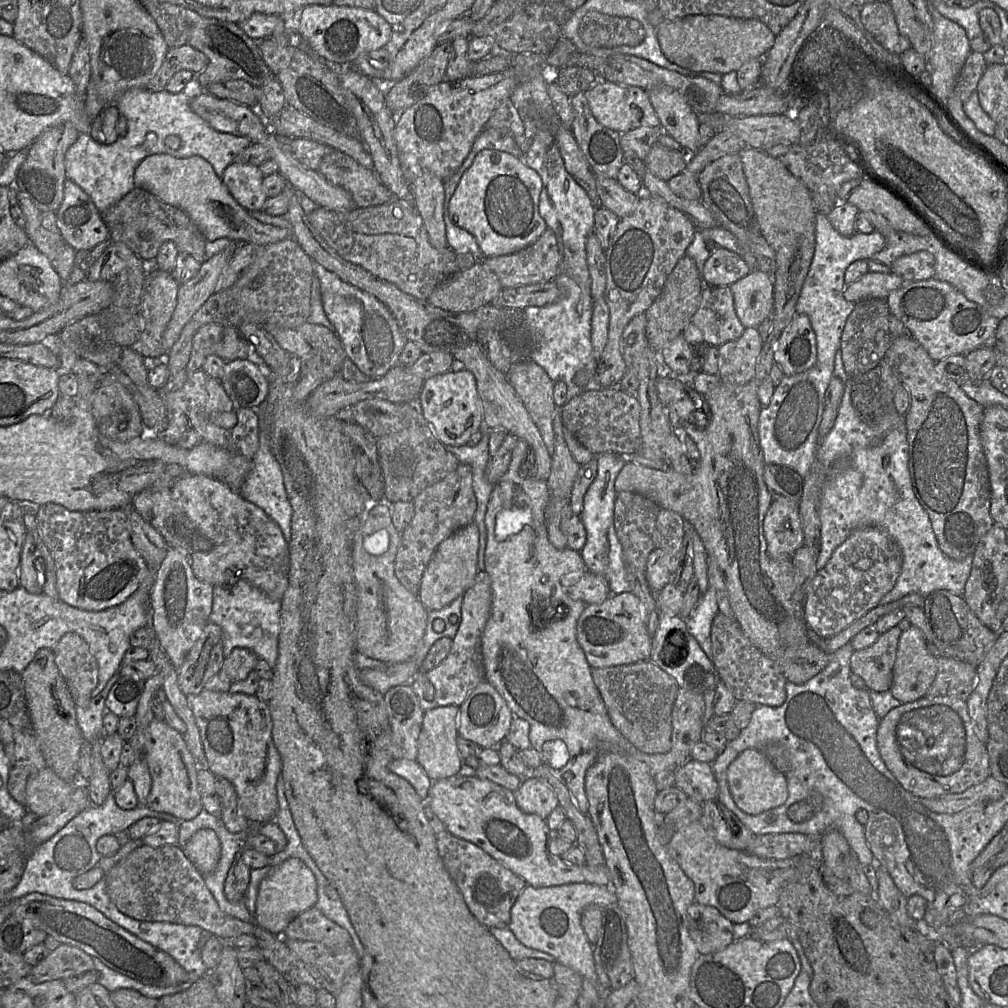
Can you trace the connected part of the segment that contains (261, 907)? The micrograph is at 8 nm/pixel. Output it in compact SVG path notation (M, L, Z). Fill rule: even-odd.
M288 858L259 884L254 923L275 935L282 935L288 924L299 914L315 906L317 883L312 871L299 858Z

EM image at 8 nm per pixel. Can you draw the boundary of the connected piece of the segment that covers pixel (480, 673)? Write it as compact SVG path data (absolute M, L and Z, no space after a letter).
M478 570L474 584L464 593L461 607L461 620L452 647L447 657L434 669L424 672L435 688L432 700L424 697L423 673L418 672L411 681L422 710L455 705L460 706L467 695L481 682L485 681L485 669L482 655L482 636L490 617L492 592L490 578L485 571Z

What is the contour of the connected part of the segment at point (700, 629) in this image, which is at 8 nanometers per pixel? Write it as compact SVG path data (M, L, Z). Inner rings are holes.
M711 587L707 589L694 613L685 620L687 631L696 639L706 656L712 661L711 627L718 613L717 599Z

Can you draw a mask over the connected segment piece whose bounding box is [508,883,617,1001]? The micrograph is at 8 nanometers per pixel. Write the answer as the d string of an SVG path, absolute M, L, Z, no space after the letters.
M572 883L544 888L526 885L511 909L508 928L526 947L550 954L557 962L587 979L597 988L599 998L604 1001L612 989L602 988L599 984L593 945L581 925L581 913L589 905L603 908L610 904L617 904L617 896L615 890L607 889L605 885Z

